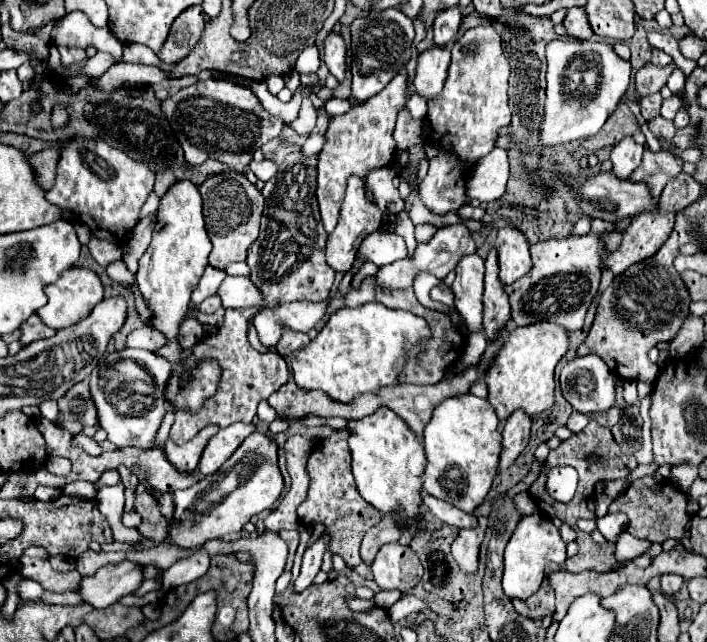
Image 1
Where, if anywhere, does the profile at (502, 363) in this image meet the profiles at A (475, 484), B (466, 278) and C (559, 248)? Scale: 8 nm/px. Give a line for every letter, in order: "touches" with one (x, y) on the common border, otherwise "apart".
A: touches (494, 409)
B: apart
C: touches (542, 320)

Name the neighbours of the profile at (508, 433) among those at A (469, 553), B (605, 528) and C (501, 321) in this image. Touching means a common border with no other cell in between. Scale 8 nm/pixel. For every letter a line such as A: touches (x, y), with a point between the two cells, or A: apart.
A: apart
B: apart
C: apart

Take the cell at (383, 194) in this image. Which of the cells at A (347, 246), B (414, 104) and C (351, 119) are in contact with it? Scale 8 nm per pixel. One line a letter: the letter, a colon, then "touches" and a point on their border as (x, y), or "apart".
A: touches (378, 207)
B: apart
C: touches (374, 167)

